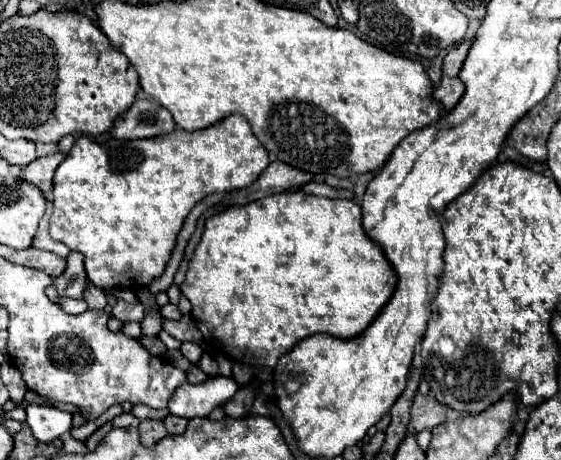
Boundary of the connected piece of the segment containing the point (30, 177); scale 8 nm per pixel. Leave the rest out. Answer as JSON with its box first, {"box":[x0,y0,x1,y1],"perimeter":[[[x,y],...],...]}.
{"box":[21,153,65,195],"perimeter":[[[53,153],[41,159],[35,159],[25,169],[21,169],[21,179],[35,185],[43,195],[49,195],[53,189],[53,173],[59,167],[59,163],[65,159],[61,153]]]}

